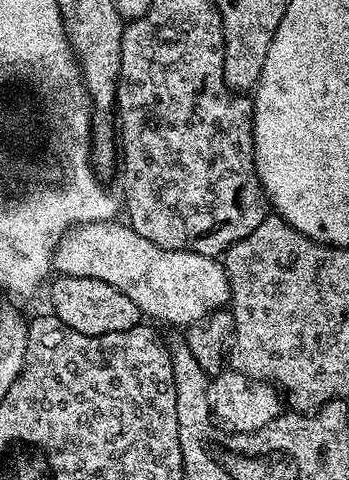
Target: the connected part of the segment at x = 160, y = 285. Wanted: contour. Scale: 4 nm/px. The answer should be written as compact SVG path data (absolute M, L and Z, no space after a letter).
M100 220L95 223L73 225L60 237L54 249L51 257L54 269L64 276L97 278L101 282L107 282L117 290L122 290L131 302L135 302L142 315L151 316L169 324L188 326L228 305L229 276L226 274L224 265L216 257L155 246L153 242L147 241L147 238L135 233L128 223L119 224L118 222L117 220Z

